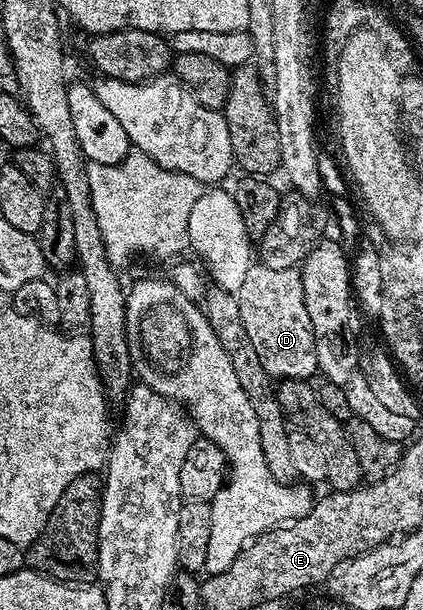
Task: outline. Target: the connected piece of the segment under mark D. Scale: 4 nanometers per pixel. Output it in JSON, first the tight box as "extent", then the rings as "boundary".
{"extent":[237,263,319,381],"boundary":[[[253,263],[249,271],[245,271],[237,298],[246,334],[272,379],[306,381],[316,376],[319,368],[317,347],[313,323],[309,323],[309,311],[305,308],[303,278],[298,268],[273,271],[273,267]]]}

